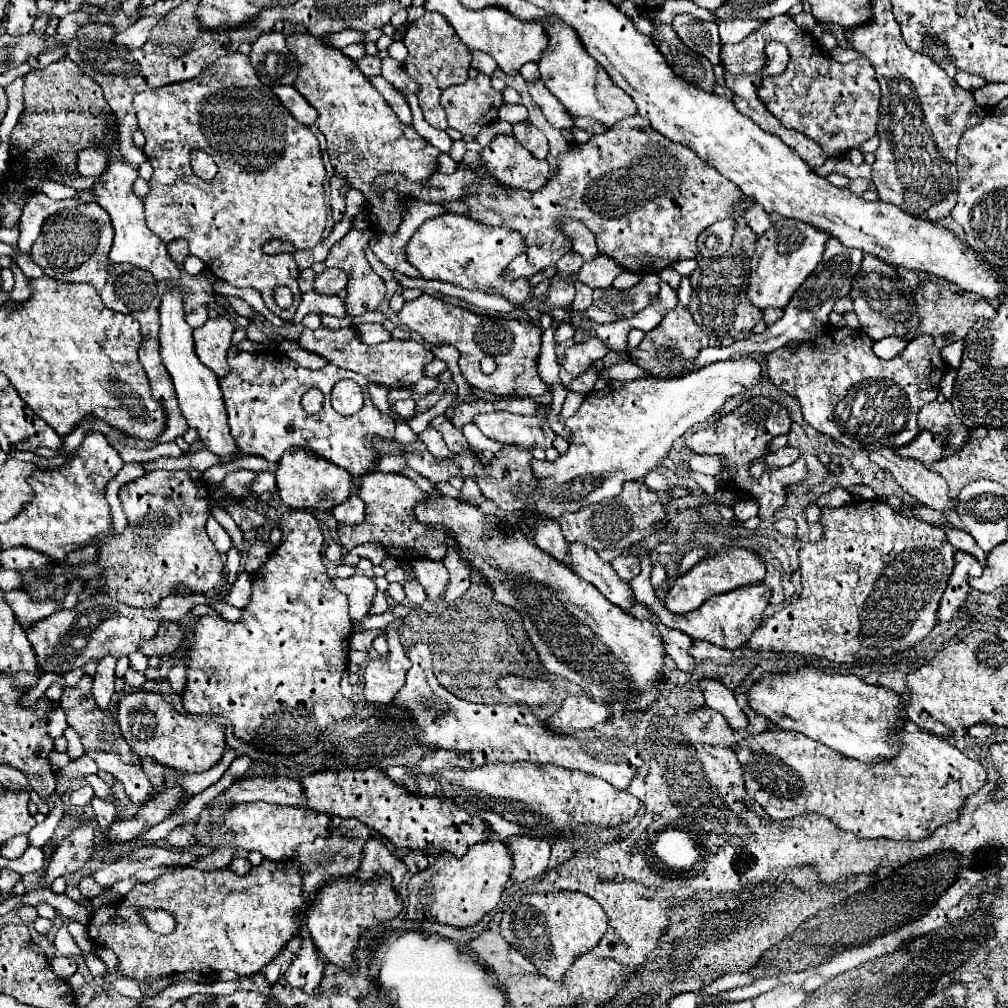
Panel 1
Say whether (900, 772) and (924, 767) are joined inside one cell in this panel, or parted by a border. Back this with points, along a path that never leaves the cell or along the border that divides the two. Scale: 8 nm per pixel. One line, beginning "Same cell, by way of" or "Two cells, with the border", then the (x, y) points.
Same cell, by way of (912, 768)

